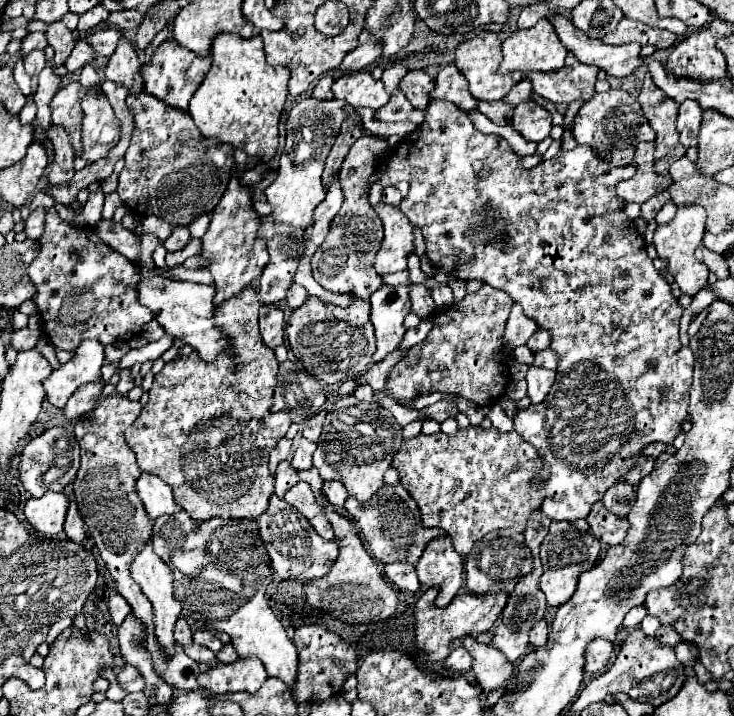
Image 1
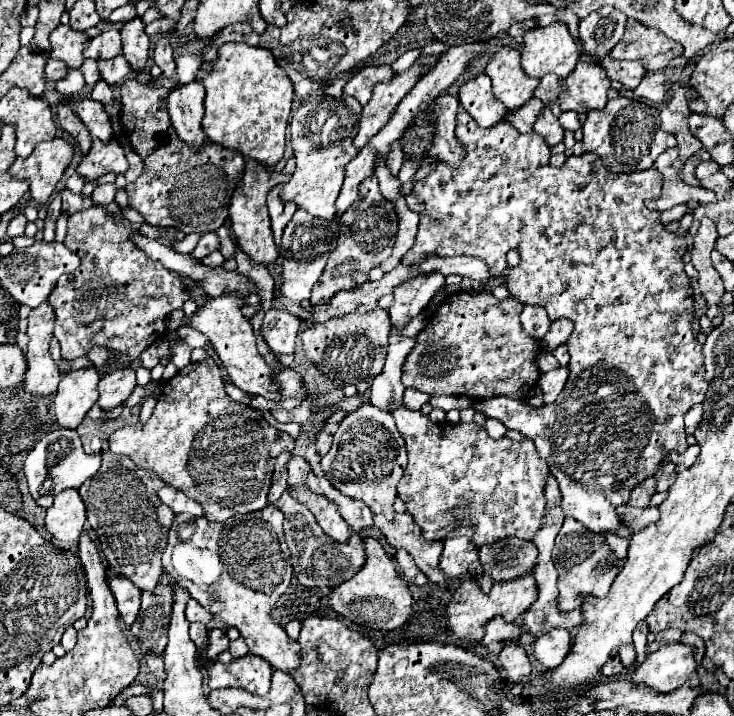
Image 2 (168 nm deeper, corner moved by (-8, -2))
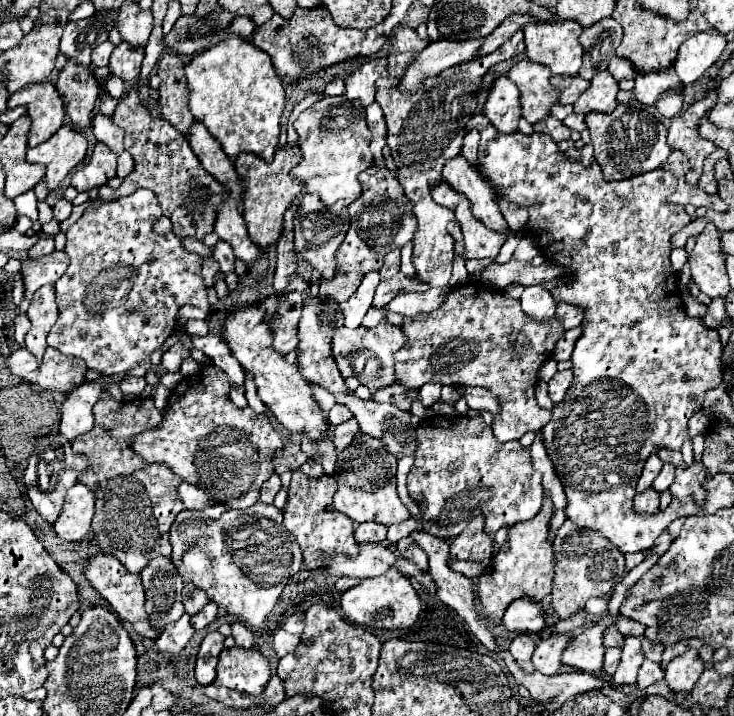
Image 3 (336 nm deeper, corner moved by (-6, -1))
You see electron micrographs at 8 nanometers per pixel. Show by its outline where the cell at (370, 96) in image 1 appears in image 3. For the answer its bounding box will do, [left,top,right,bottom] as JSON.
[345,58,387,108]

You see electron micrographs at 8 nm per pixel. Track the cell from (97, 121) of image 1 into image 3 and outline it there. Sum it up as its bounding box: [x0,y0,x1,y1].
[71,142,117,192]

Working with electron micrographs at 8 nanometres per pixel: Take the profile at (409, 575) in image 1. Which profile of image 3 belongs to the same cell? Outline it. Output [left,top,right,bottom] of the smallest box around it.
[395,538,427,570]

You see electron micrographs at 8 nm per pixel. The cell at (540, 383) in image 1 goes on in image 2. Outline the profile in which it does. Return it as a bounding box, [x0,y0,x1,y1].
[537,367,569,403]

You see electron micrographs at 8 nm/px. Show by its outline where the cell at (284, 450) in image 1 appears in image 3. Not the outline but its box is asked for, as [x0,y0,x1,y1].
[259,474,281,504]

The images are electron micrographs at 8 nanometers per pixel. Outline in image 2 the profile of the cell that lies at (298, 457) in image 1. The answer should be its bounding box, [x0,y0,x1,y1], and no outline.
[315,431,331,457]

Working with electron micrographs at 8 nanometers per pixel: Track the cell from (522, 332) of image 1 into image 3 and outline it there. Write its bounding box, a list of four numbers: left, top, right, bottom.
[521,286,557,320]

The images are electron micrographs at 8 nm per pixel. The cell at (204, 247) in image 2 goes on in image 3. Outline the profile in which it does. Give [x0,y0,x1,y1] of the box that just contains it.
[213,242,235,274]

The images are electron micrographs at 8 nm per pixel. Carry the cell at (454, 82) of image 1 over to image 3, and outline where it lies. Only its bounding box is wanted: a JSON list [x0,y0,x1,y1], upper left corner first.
[485,76,523,134]

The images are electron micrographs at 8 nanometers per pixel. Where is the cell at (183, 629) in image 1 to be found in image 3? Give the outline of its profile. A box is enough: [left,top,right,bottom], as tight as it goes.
[183,582,209,614]

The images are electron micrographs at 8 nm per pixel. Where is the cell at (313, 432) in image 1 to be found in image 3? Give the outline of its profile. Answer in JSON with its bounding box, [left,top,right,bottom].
[329,404,353,426]

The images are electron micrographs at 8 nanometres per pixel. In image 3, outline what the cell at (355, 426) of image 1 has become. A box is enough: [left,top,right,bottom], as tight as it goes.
[335,434,411,526]

